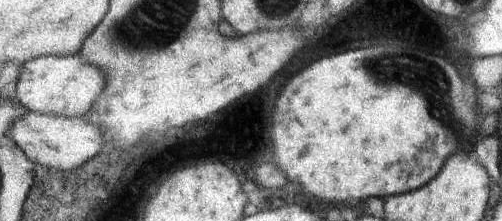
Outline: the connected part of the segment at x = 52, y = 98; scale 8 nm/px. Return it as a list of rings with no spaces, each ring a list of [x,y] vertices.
[[[81,55],[40,57],[22,64],[16,97],[25,109],[42,114],[83,117],[105,91],[107,79],[99,67],[83,63]]]

